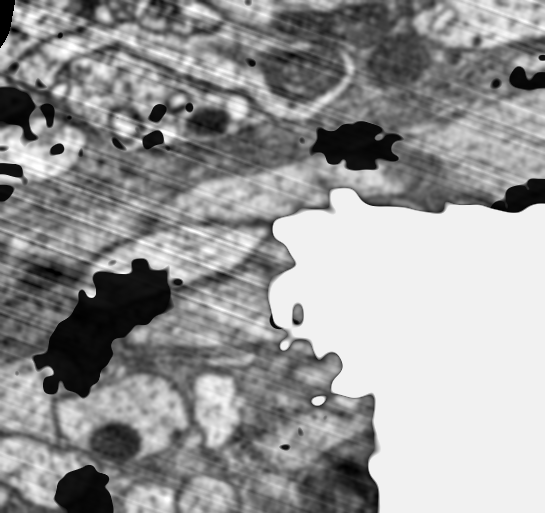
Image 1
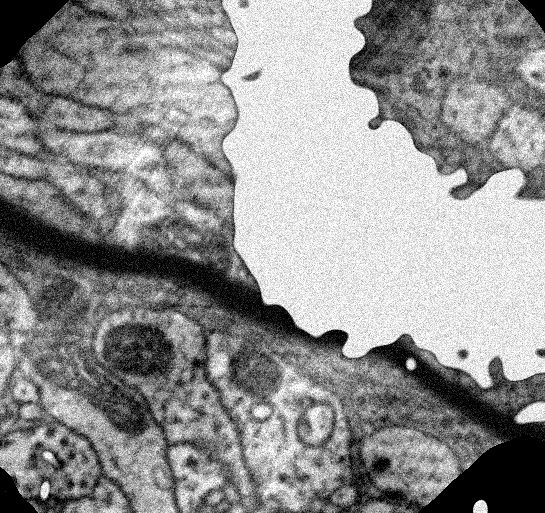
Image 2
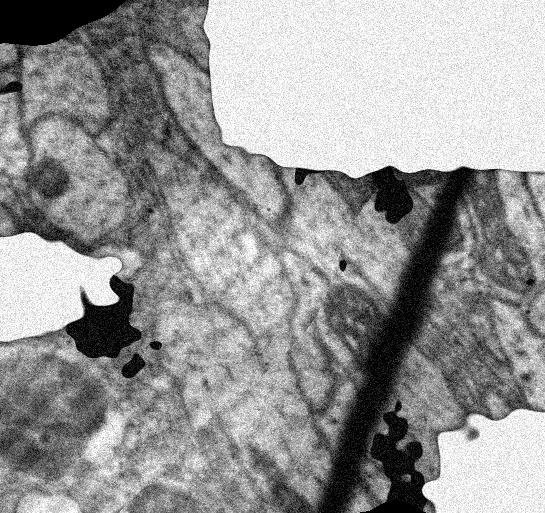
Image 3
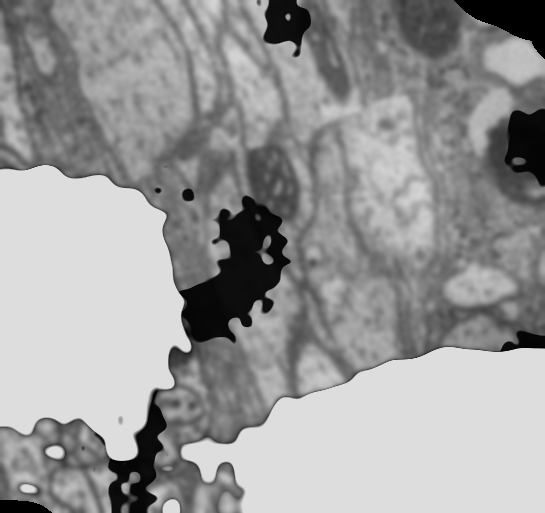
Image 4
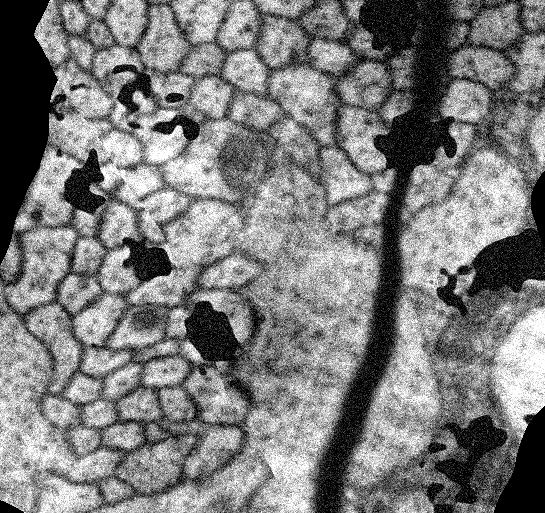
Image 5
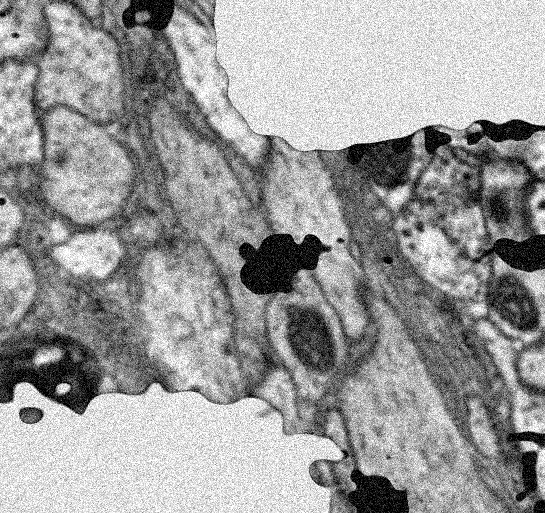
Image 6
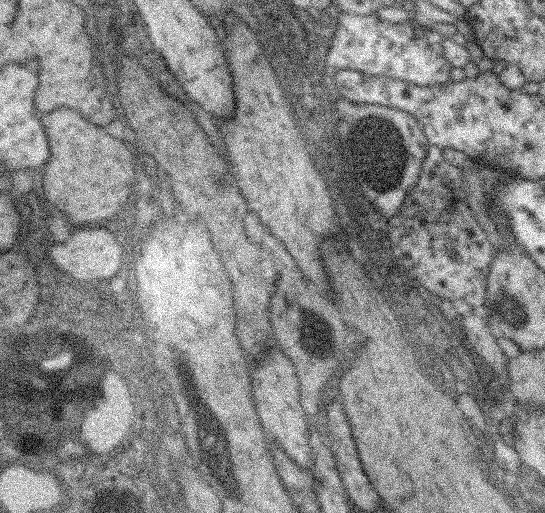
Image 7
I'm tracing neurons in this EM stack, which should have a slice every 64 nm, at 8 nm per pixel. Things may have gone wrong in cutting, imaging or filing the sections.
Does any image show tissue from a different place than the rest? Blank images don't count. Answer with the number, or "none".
5

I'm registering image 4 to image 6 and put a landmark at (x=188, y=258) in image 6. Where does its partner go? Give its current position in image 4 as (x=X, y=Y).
(x=389, y=272)

